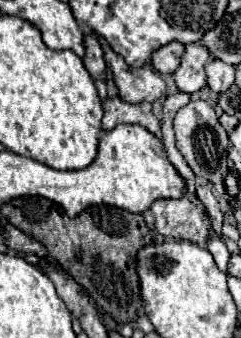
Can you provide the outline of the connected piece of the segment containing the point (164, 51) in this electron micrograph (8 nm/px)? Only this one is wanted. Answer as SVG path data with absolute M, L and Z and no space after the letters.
M171 42L159 50L153 52L153 58L151 58L151 64L153 68L159 72L159 74L173 74L179 64L181 64L181 56L185 52L185 46L179 44L179 42Z

